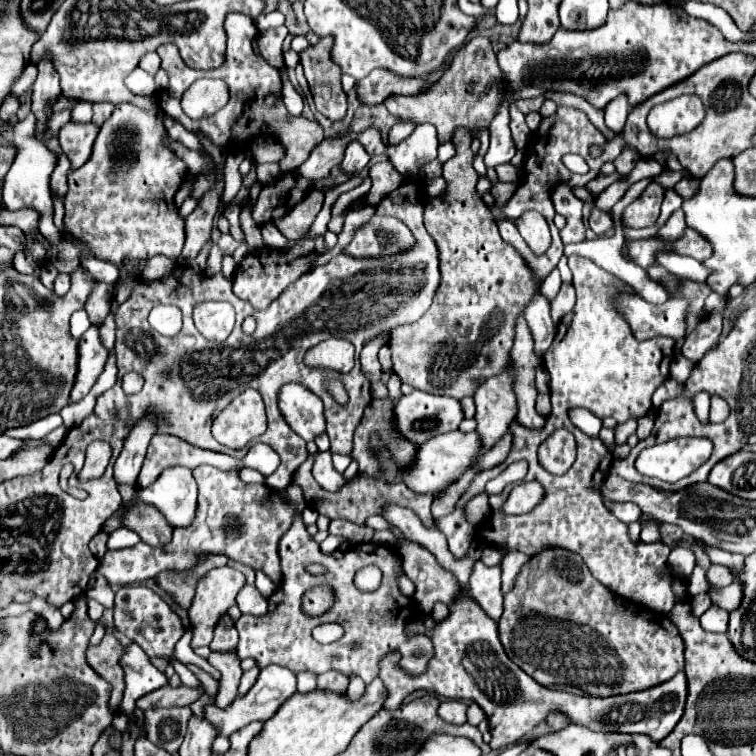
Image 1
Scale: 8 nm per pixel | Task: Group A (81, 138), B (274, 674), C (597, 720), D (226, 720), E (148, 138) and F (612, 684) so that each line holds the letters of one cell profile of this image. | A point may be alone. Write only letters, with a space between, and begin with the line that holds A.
A
B D
C
E
F

